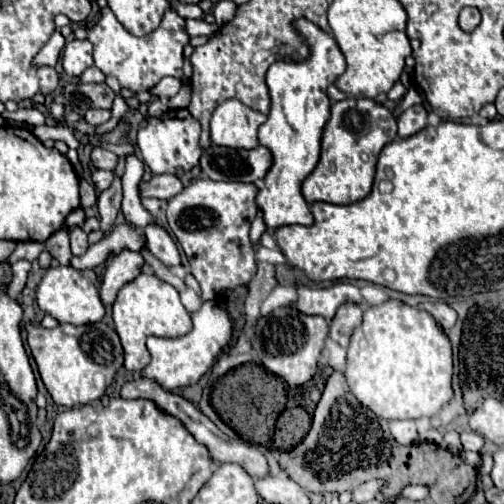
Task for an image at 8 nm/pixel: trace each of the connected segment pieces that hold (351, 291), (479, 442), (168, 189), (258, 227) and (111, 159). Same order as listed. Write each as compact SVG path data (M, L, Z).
M333 283L329 287L297 287L299 299L297 299L297 309L305 315L321 315L325 319L333 319L339 305L343 303L357 303L365 305L365 299L359 291L359 287L351 283Z
M465 431L465 433L461 433L461 443L463 443L463 449L465 449L465 451L481 451L481 447L483 447L483 437L481 437L479 433Z
M153 175L149 183L141 183L141 197L157 197L157 199L171 199L181 189L183 183L175 175Z
M257 211L257 217L255 217L253 225L251 225L251 243L253 243L255 249L259 247L259 237L261 237L265 231L267 231L267 225L265 225L265 221L263 221L263 213Z
M93 147L91 151L91 161L97 169L107 169L107 171L113 171L115 165L117 165L117 155L107 151L107 149L101 149L101 147Z

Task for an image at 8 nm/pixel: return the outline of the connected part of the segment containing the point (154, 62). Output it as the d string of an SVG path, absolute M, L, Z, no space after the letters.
M109 7L101 9L101 17L95 27L89 31L89 41L95 45L93 61L99 71L105 75L113 75L119 79L121 87L127 87L133 93L149 91L155 87L163 77L177 77L183 79L183 47L189 43L189 35L185 35L185 19L179 17L173 9L165 11L161 25L145 35L135 37L117 23L113 11Z

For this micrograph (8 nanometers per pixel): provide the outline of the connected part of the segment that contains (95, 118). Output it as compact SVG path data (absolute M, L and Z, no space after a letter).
M89 109L85 113L85 121L89 125L101 125L101 123L109 121L109 117L111 117L111 111L107 111L107 109Z

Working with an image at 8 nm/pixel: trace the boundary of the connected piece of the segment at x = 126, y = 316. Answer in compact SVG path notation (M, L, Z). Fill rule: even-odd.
M139 275L135 281L127 283L119 291L113 303L113 321L121 337L121 345L125 353L125 369L133 373L141 371L141 367L149 363L149 351L145 347L145 339L149 335L175 339L187 335L193 329L191 317L179 299L179 291L155 275Z

